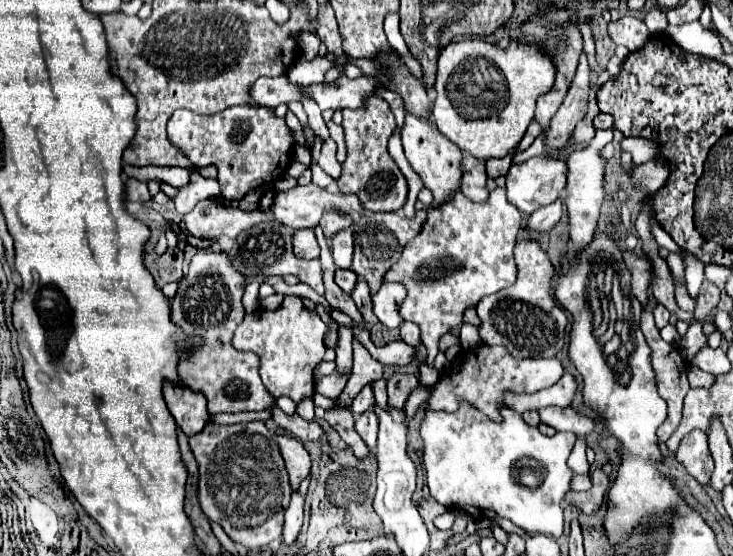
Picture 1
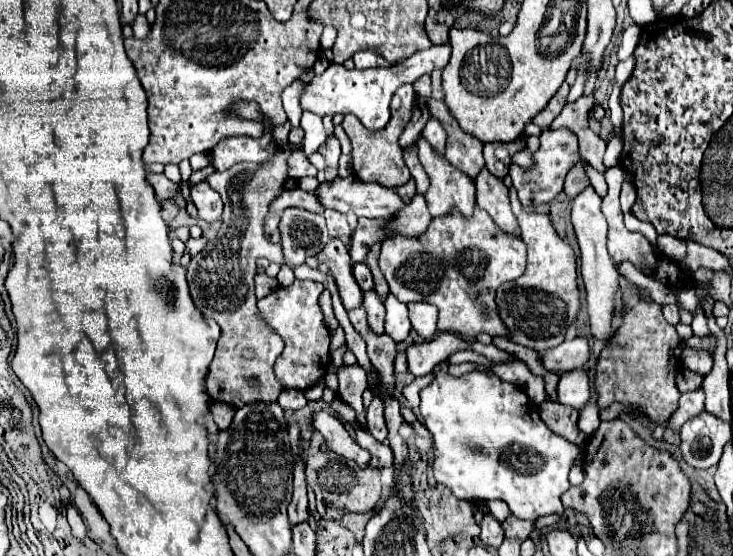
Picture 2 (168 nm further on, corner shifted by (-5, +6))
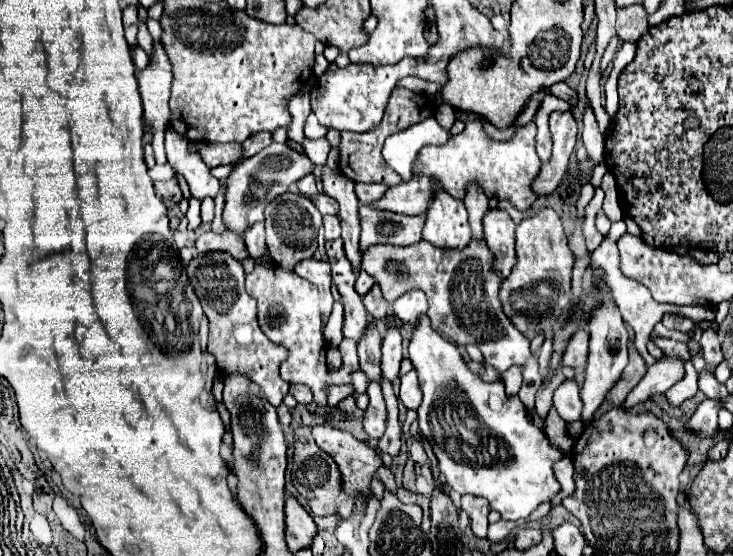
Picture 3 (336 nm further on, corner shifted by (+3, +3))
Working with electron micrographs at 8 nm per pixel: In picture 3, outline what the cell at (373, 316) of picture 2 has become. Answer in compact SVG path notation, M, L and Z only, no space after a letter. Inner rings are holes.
M370 322L358 340L360 370L370 378L380 382L380 332L374 322Z

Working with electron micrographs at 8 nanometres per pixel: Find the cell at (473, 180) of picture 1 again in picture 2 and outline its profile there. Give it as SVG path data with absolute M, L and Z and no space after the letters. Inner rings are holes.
M482 169L482 173L476 179L476 205L492 217L498 229L514 237L520 237L520 225L510 207L508 187L488 169Z

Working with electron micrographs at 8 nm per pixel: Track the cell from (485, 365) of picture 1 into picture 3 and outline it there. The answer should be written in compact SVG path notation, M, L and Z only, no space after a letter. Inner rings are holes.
M576 330L572 338L566 344L566 350L562 354L562 366L580 368L586 364L586 352L588 352L588 332Z

